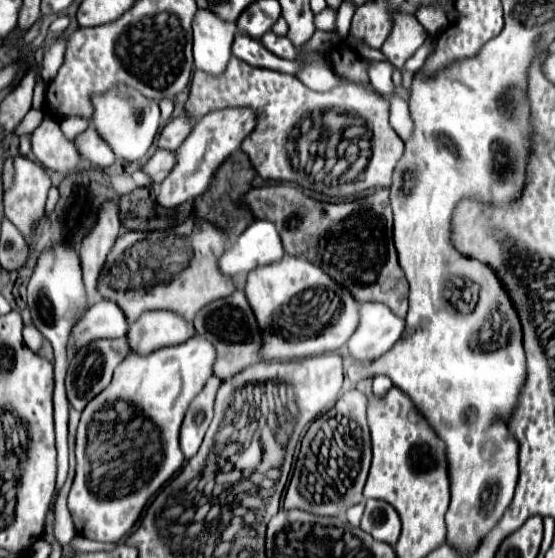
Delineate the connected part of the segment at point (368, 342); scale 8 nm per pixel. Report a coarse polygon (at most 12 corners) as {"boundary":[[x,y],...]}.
{"boundary":[[362,303],[348,341],[358,361],[384,355],[404,331],[382,303]]}

